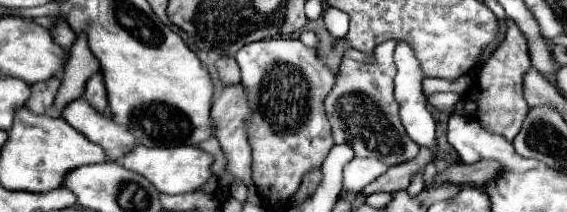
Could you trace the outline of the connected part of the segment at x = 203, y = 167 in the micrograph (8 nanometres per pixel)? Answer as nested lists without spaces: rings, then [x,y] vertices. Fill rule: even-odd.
[[[135,146],[127,156],[119,160],[121,166],[127,170],[139,172],[145,176],[159,192],[163,194],[185,194],[199,190],[213,174],[209,170],[213,158],[199,150],[197,146],[173,146],[173,148],[147,148],[147,146]]]

